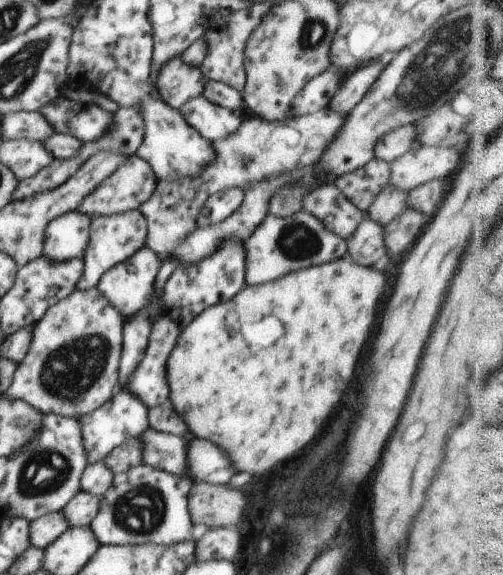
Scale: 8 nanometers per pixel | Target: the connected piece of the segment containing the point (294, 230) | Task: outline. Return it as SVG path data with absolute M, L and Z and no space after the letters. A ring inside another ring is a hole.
M303 210L291 216L280 217L268 214L265 220L255 228L253 234L243 243L245 250L245 284L261 285L277 280L289 272L331 262L345 256L347 241L335 232L331 232L313 214Z

